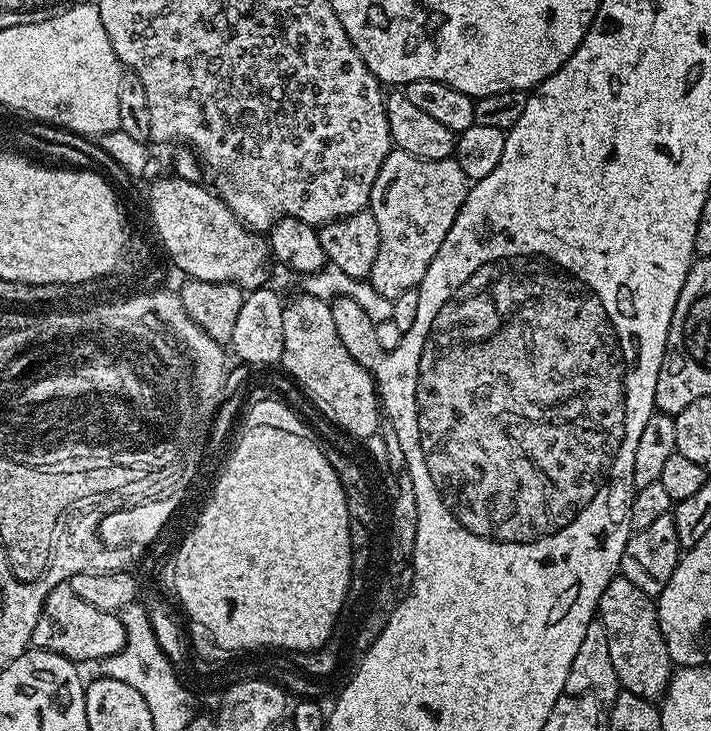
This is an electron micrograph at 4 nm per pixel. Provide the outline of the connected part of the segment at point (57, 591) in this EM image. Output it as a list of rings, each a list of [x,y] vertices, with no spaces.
[[[67,582],[54,587],[42,606],[42,614],[38,614],[38,622],[34,625],[32,648],[41,648],[54,654],[62,654],[73,662],[80,660],[96,660],[103,662],[107,656],[120,651],[124,642],[124,628],[120,625],[117,613],[103,612],[87,602],[82,602],[74,590],[70,590]]]

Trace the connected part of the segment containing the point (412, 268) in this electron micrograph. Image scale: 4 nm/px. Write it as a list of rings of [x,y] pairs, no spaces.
[[[389,152],[378,178],[374,178],[370,201],[380,235],[378,258],[374,258],[370,277],[374,290],[394,301],[406,290],[419,289],[434,254],[446,242],[446,234],[450,234],[450,226],[466,202],[469,187],[470,181],[455,158],[423,160],[414,154]]]

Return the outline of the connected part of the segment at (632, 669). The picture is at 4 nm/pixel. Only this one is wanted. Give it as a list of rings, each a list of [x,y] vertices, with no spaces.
[[[618,574],[602,590],[598,619],[610,642],[610,662],[614,662],[614,674],[618,674],[621,689],[638,694],[638,698],[659,701],[672,682],[674,665],[662,638],[655,599]]]

